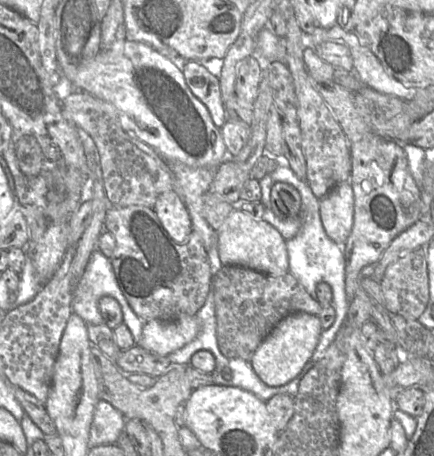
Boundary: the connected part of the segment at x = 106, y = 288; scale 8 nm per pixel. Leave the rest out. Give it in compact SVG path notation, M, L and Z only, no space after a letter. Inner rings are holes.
M95 250L90 257L82 277L73 290L73 313L80 316L86 324L103 324L104 320L98 308L98 301L103 296L110 296L118 301L123 313L123 324L129 328L133 335L135 344L138 344L142 336L144 322L135 314L121 291L116 280L110 258L104 256L104 254L99 250Z

